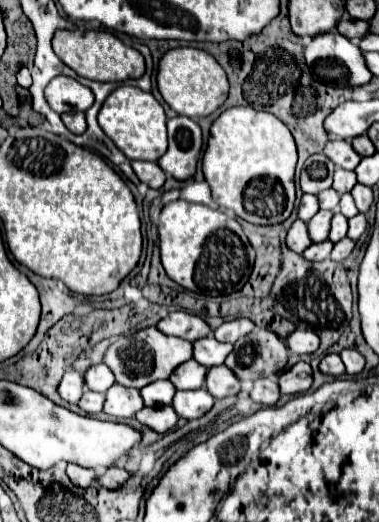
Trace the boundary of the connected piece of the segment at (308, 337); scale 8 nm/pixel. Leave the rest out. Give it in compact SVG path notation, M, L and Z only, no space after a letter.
M297 329L287 337L287 345L289 345L289 351L297 353L297 355L315 353L319 349L319 335L311 329L307 329L307 331Z

